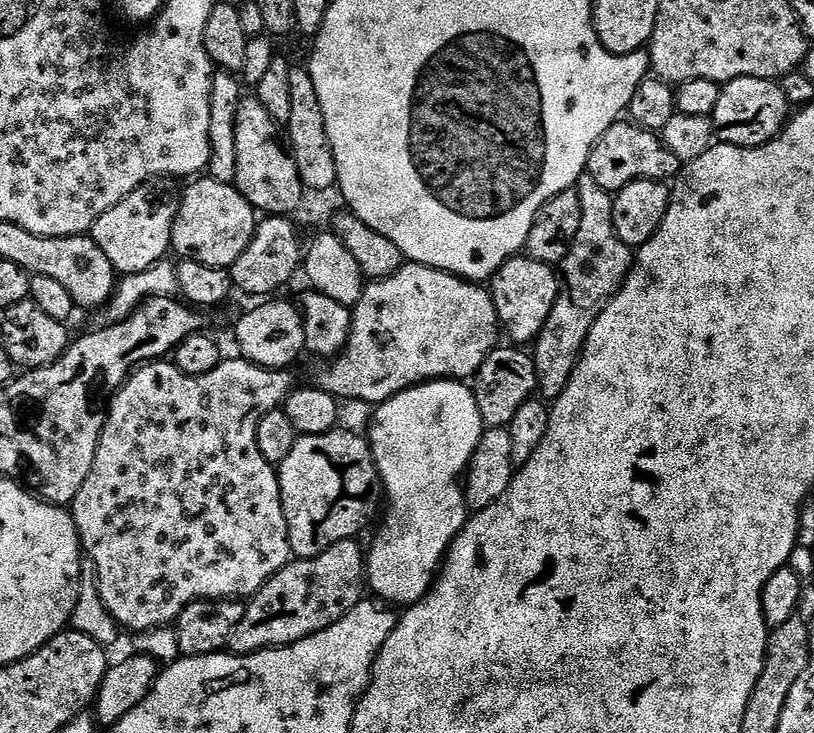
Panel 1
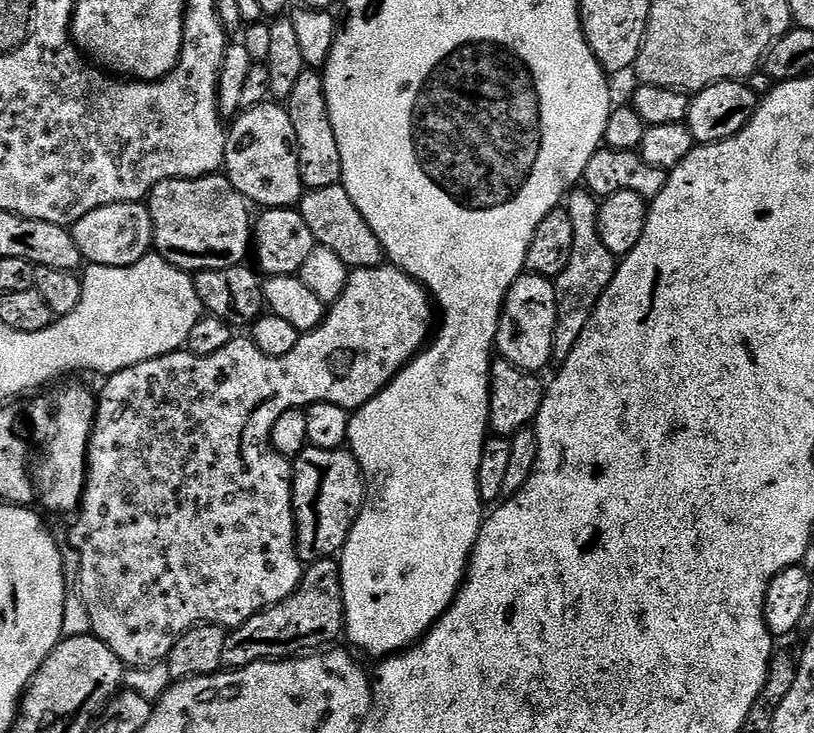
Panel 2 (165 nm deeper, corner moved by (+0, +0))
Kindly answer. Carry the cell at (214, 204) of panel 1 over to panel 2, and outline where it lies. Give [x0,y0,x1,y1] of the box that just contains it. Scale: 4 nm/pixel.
[146,175,254,274]

